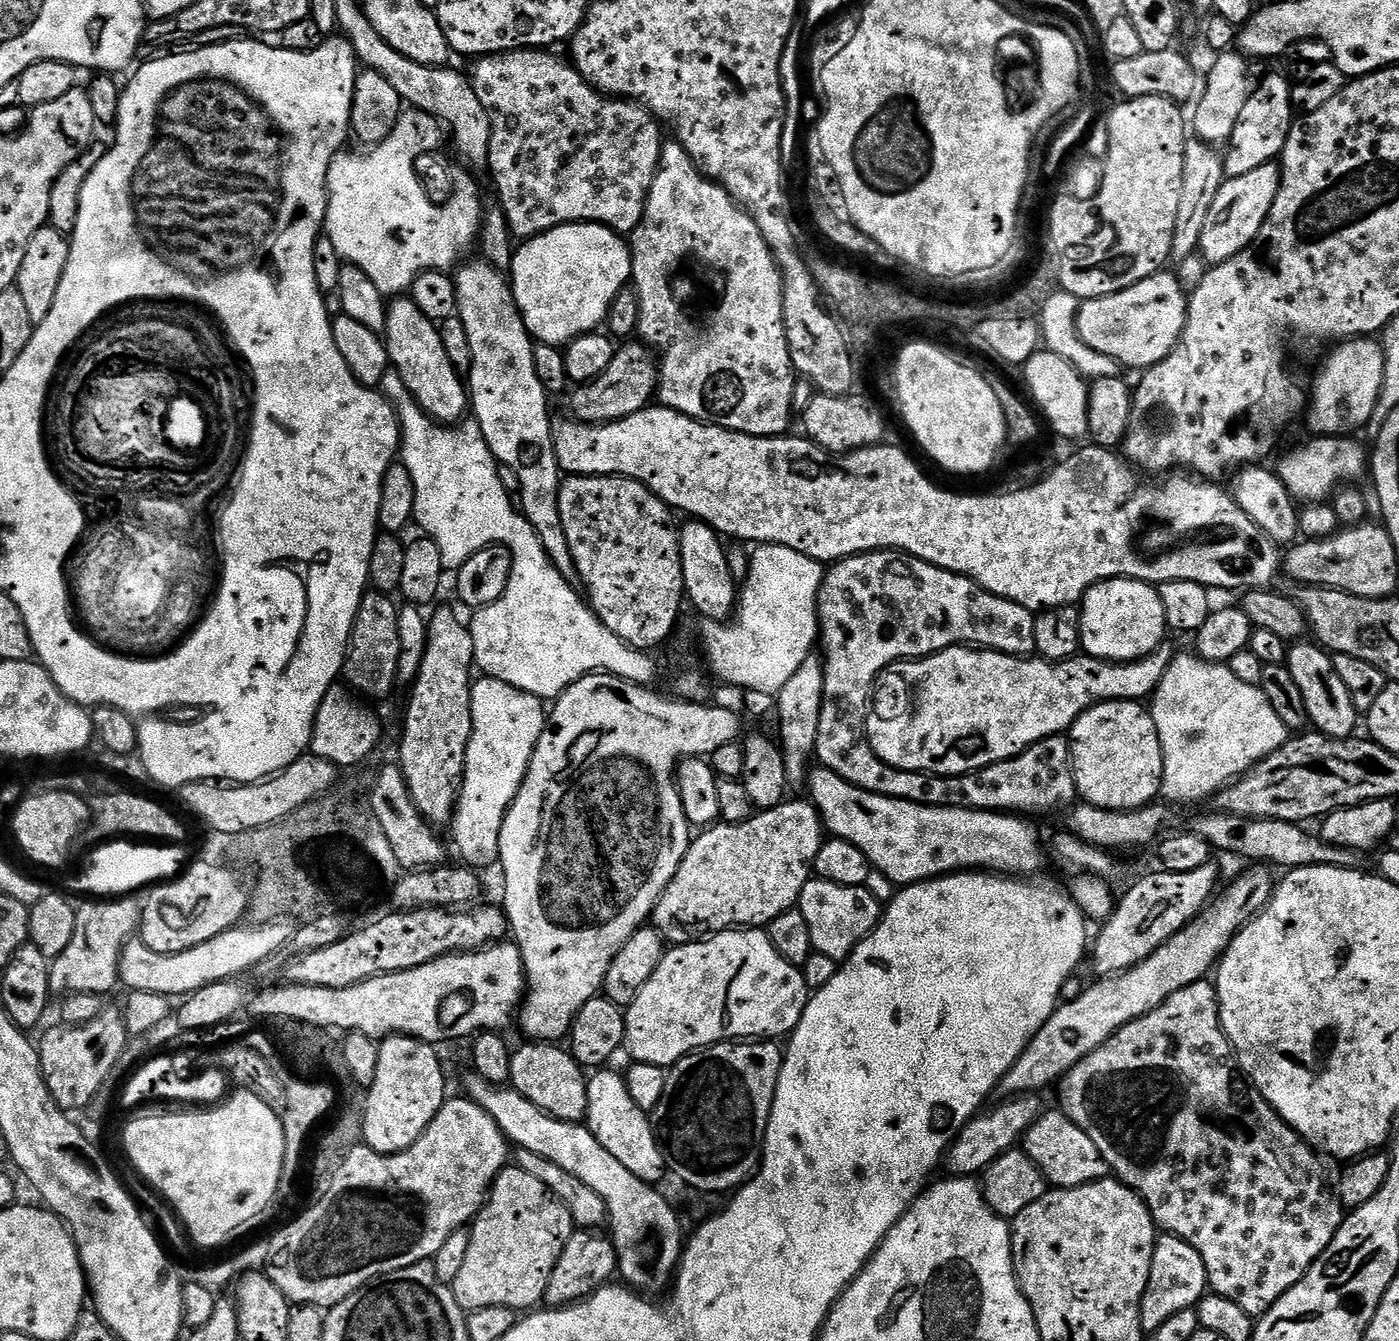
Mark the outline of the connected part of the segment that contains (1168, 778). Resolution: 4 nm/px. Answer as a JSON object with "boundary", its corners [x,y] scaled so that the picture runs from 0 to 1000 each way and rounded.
{"boundary":[[[843,488],[838,488],[836,497],[831,506],[831,509],[828,511],[825,518],[823,520],[822,530],[825,535],[825,541],[828,541],[828,550],[831,553],[831,562],[832,563],[832,582],[829,589],[833,597],[841,597],[843,600],[849,600],[851,597],[861,597],[863,594],[863,596],[868,594],[873,588],[888,579],[899,567],[904,567],[908,562],[911,562],[922,550],[921,544],[917,540],[916,536],[914,535],[913,530],[911,529],[911,526],[908,525],[908,521],[906,521],[900,510],[888,509],[878,499],[877,495],[866,495],[864,492],[858,492],[854,488],[850,488],[850,489],[843,489]]]}

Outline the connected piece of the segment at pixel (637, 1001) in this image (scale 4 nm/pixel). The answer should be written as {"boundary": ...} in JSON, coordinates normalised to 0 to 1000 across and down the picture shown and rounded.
{"boundary":[[[533,692],[513,695],[475,709],[470,723],[467,723],[465,732],[456,738],[456,744],[453,744],[446,755],[446,782],[454,793],[467,793],[477,798],[489,787],[507,782],[508,779],[563,773],[570,765],[578,745],[579,738],[575,732],[574,724],[562,717],[562,714],[553,708],[548,694]]]}

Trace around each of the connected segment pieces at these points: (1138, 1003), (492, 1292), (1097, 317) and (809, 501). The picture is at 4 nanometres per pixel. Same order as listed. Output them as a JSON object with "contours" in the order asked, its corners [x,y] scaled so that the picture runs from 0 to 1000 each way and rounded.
{"contours":[[[[901,646],[893,647],[895,648],[888,651],[876,664],[875,668],[878,672],[870,670],[866,676],[861,676],[854,686],[842,696],[839,696],[839,699],[825,708],[822,714],[804,725],[784,730],[784,734],[781,734],[778,737],[777,735],[767,746],[761,746],[756,750],[745,768],[739,771],[728,792],[725,792],[723,798],[715,805],[714,817],[723,819],[746,815],[746,811],[751,811],[752,808],[753,811],[768,793],[773,792],[773,789],[785,783],[785,780],[788,780],[796,770],[802,768],[802,765],[822,756],[822,753],[831,750],[831,747],[833,747],[836,741],[861,730],[870,721],[875,711],[876,705],[873,702],[889,691],[891,683],[888,683],[888,680],[897,681],[901,675],[909,670],[911,655],[909,656],[909,652],[903,650],[906,649]]],[[[368,870],[360,870],[352,883],[345,901],[336,913],[333,938],[330,941],[330,947],[327,947],[327,953],[325,953],[322,959],[327,974],[332,979],[341,978],[347,974],[382,976],[388,970],[390,956],[393,956],[393,950],[396,950],[396,944],[399,944],[399,938],[402,938],[402,932],[405,932],[405,926],[410,918],[409,906],[390,884],[385,881],[382,875],[376,875],[376,872]]],[[[830,201],[808,213],[801,218],[797,218],[788,222],[774,224],[768,233],[769,246],[772,254],[783,262],[795,265],[801,272],[807,271],[809,274],[820,276],[823,272],[831,270],[838,263],[838,259],[843,254],[846,248],[846,240],[849,238],[849,224],[843,207],[835,201]]],[[[464,303],[444,313],[437,313],[435,316],[417,316],[415,313],[402,312],[395,312],[395,329],[400,351],[406,355],[450,355],[451,358],[459,359],[478,379],[484,383],[490,382],[490,386],[507,391],[515,400],[524,400],[526,403],[535,403],[535,406],[538,407],[545,406],[565,407],[565,410],[570,410],[570,413],[576,413],[587,419],[604,418],[605,415],[613,415],[616,412],[627,410],[640,410],[644,413],[655,415],[668,422],[675,424],[678,427],[691,430],[708,443],[716,444],[722,449],[728,449],[728,452],[733,452],[739,458],[743,458],[748,453],[758,453],[763,450],[771,451],[778,438],[788,435],[788,433],[817,433],[818,435],[824,437],[837,433],[850,433],[856,434],[864,440],[868,438],[904,440],[911,436],[909,435],[911,434],[912,428],[914,429],[916,422],[916,412],[914,406],[886,379],[877,366],[875,368],[869,362],[871,360],[861,359],[852,353],[838,353],[833,361],[823,361],[821,364],[815,364],[810,370],[806,370],[806,367],[812,364],[811,359],[806,358],[807,347],[797,336],[791,334],[777,333],[778,334],[773,335],[773,337],[768,338],[764,343],[759,344],[756,349],[754,347],[746,358],[736,362],[736,364],[718,365],[716,370],[685,370],[683,367],[674,367],[670,362],[665,361],[658,353],[657,348],[643,334],[624,333],[614,334],[613,337],[595,339],[571,324],[534,325],[530,322],[523,322],[521,319],[515,319],[513,316],[505,316],[503,313],[497,313],[474,303]]]]}

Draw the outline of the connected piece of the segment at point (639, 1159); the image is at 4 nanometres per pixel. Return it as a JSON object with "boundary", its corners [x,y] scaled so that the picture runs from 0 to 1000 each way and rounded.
{"boundary":[[[426,798],[420,803],[420,812],[419,813],[419,831],[417,835],[419,840],[453,875],[453,878],[459,878],[459,881],[469,884],[472,879],[476,877],[476,869],[475,867],[475,857],[472,855],[467,843],[464,830],[460,829],[450,819],[450,814],[447,813],[445,802],[442,799]]]}

